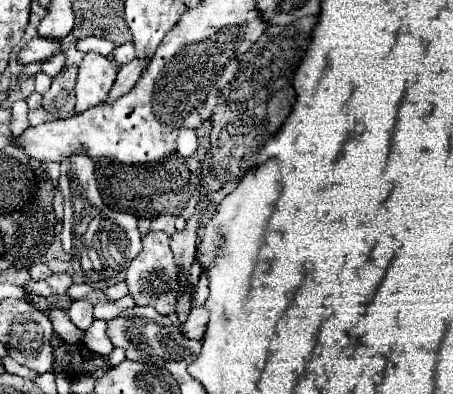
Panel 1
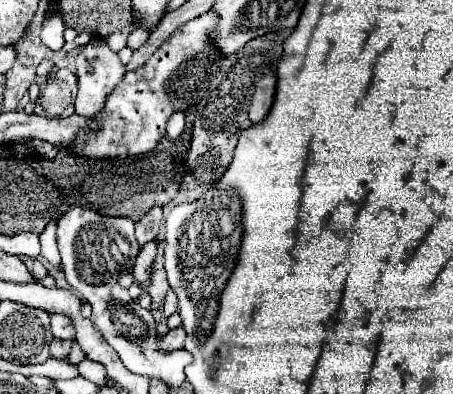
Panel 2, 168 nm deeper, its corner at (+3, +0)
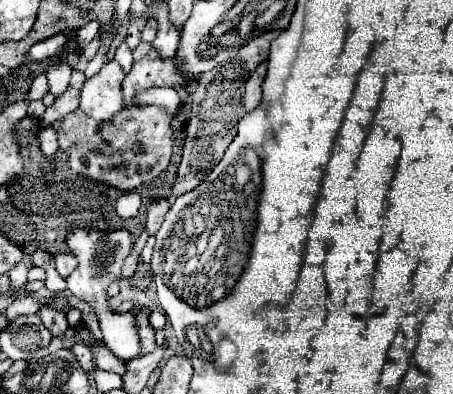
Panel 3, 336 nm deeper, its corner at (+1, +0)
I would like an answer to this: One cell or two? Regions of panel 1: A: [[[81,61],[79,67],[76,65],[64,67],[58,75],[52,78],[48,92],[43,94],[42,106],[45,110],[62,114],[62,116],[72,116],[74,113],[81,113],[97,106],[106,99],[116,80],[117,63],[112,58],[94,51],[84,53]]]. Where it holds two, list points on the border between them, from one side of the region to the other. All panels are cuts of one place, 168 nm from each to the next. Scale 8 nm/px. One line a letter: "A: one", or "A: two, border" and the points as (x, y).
A: two, border (78, 67), (73, 87), (75, 112)

